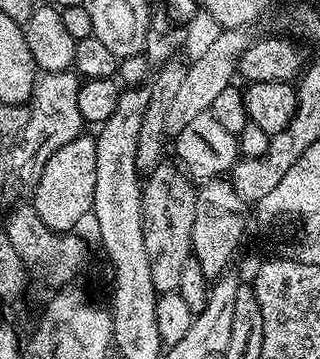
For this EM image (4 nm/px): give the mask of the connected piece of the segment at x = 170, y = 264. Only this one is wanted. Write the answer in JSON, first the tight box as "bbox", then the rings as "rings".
{"bbox":[140,163,197,294],"rings":[[[162,163],[157,169],[147,174],[143,182],[140,198],[142,199],[142,239],[146,239],[146,256],[150,259],[150,279],[154,279],[157,294],[175,293],[182,280],[182,267],[186,259],[192,256],[192,232],[194,231],[194,207],[196,206],[197,186],[187,173],[175,164]]]}

